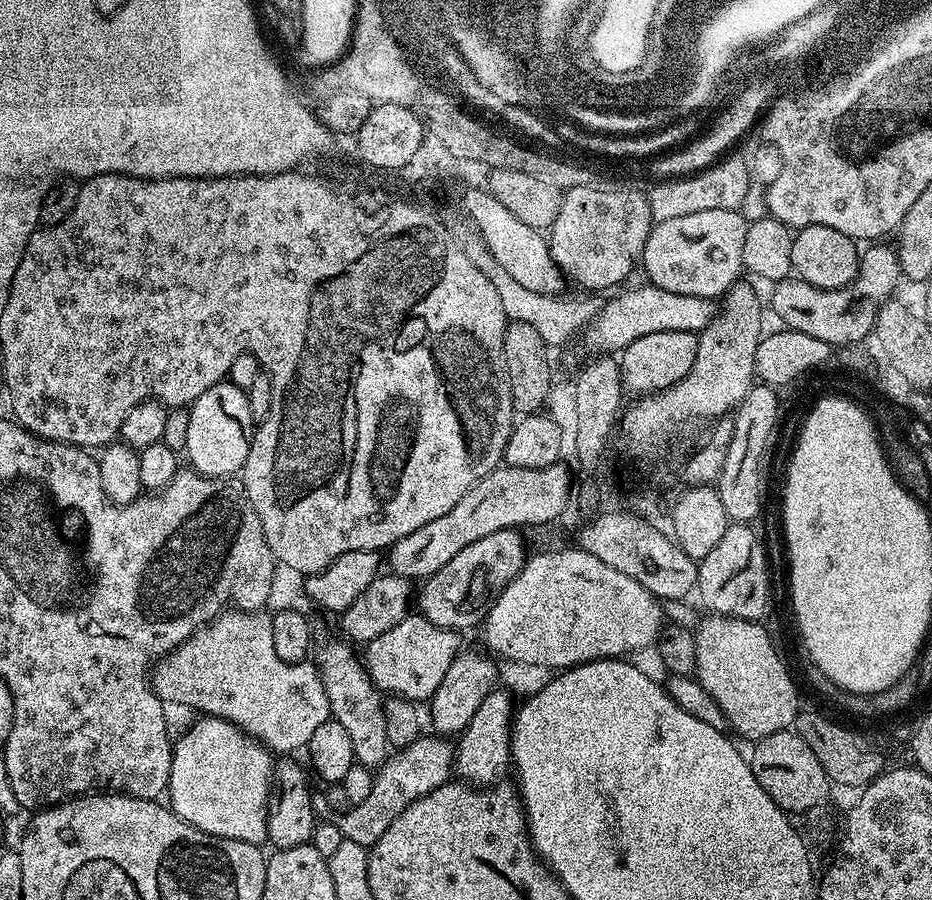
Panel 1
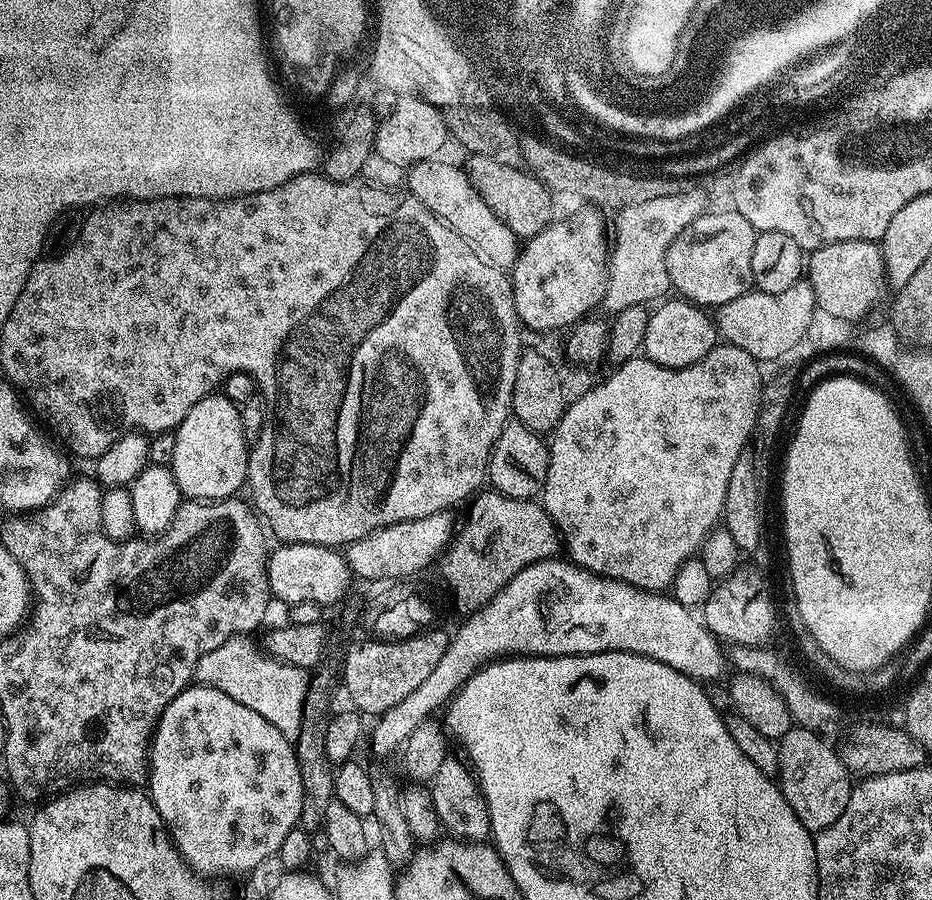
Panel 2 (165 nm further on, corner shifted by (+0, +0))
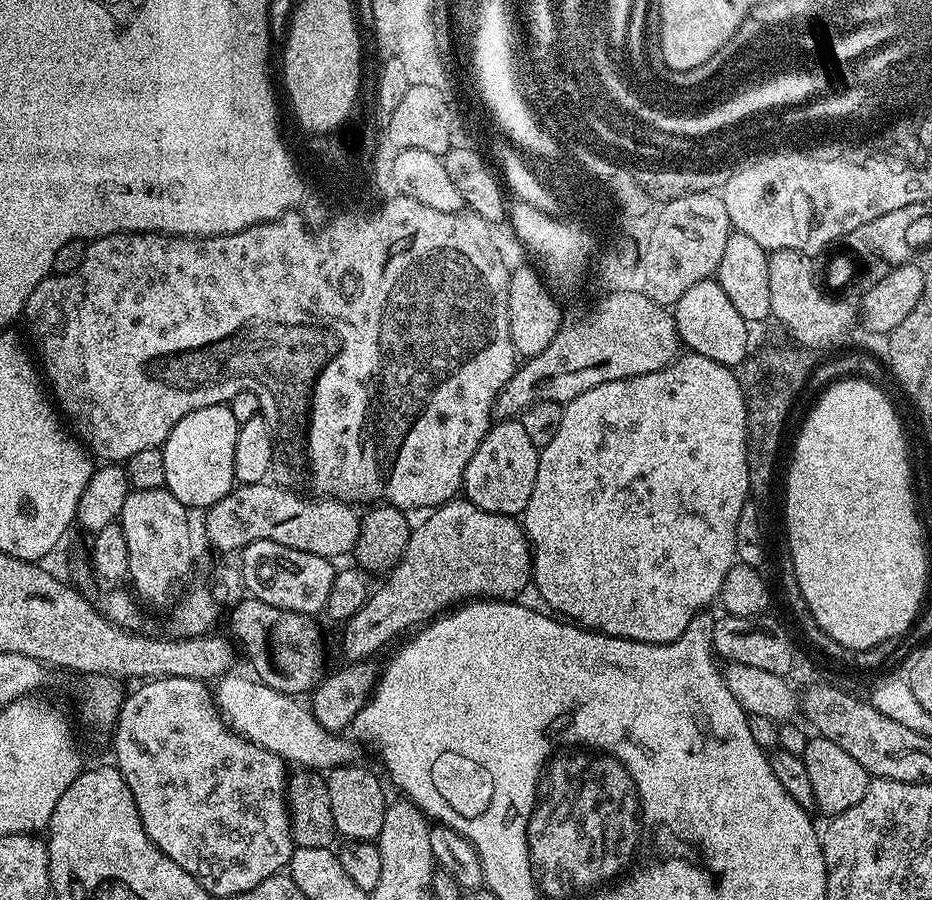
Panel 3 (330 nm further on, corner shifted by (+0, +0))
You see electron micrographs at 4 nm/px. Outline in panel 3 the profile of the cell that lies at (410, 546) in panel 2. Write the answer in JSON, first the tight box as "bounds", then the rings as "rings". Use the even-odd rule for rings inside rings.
{"bounds":[204,482,360,558],"rings":[[[275,482],[263,484],[242,484],[233,487],[226,498],[219,500],[212,508],[207,509],[204,520],[204,532],[208,540],[220,552],[239,553],[247,544],[254,542],[278,542],[278,546],[290,546],[294,550],[306,550],[329,558],[348,556],[353,551],[359,536],[360,519],[351,503],[335,498],[305,498],[301,493],[282,488]]]}

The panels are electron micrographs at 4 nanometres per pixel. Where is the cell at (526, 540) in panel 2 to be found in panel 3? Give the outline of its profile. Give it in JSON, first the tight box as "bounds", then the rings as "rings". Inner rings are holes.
{"bounds":[340,498,532,661],"rings":[[[453,498],[427,516],[419,527],[411,529],[405,552],[383,577],[384,585],[377,592],[375,589],[351,618],[343,621],[340,648],[344,651],[345,661],[368,660],[379,648],[386,647],[399,632],[407,633],[413,626],[429,623],[463,602],[472,599],[512,600],[519,597],[516,595],[526,586],[529,587],[532,575],[531,545],[523,525],[515,517],[484,511],[463,498]]]}

